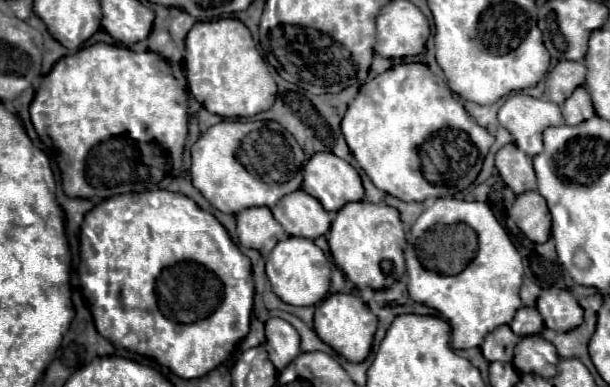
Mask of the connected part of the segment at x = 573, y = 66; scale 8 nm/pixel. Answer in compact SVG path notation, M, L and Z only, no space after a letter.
M559 61L545 81L545 99L561 105L577 87L585 83L585 65L579 61Z

